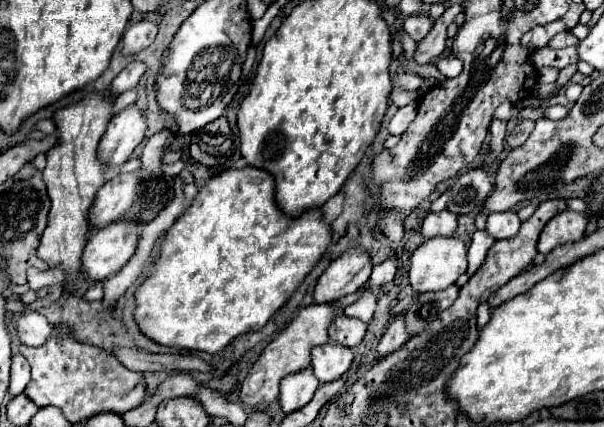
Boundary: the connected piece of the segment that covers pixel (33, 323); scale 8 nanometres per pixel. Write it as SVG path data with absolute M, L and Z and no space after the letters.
M26 313L18 321L18 337L24 345L40 347L54 335L54 327L40 313Z

